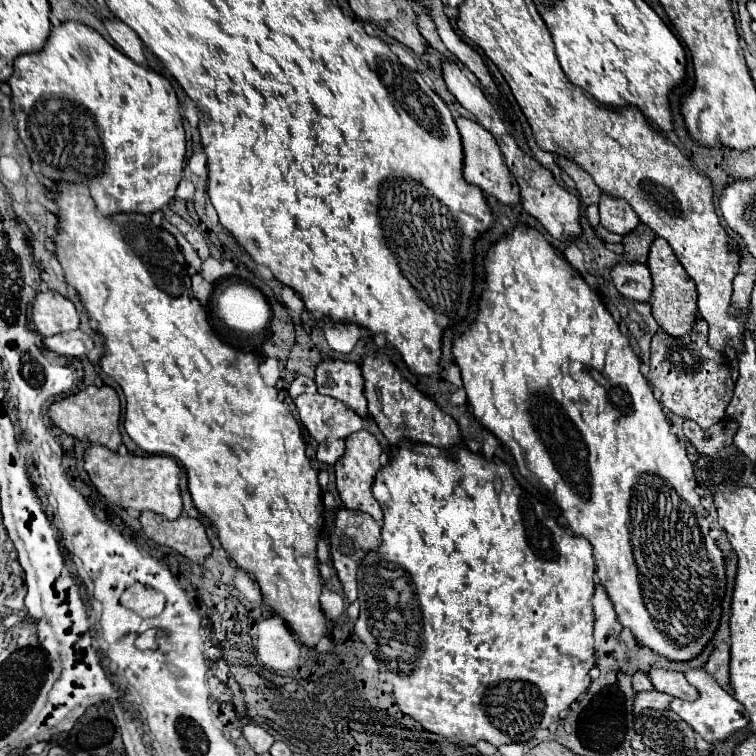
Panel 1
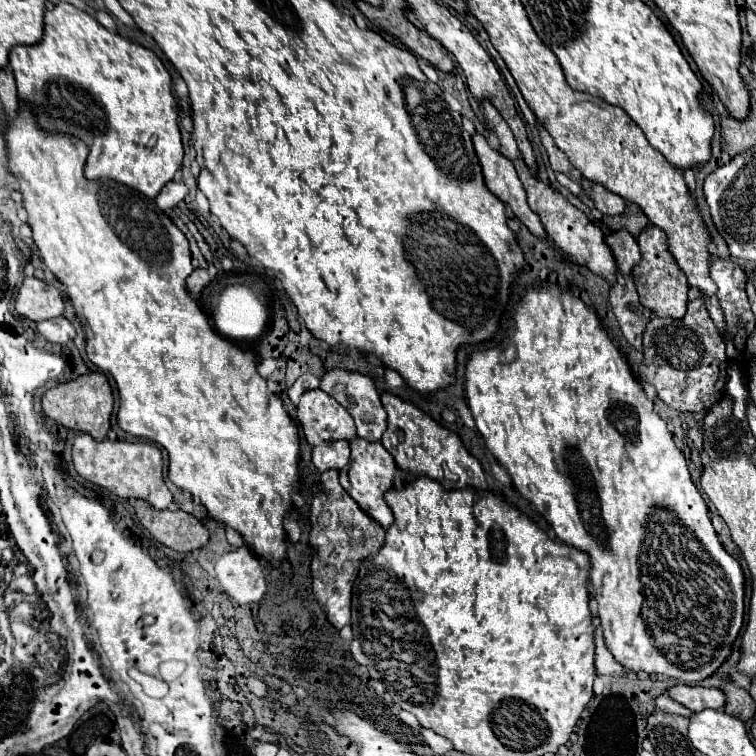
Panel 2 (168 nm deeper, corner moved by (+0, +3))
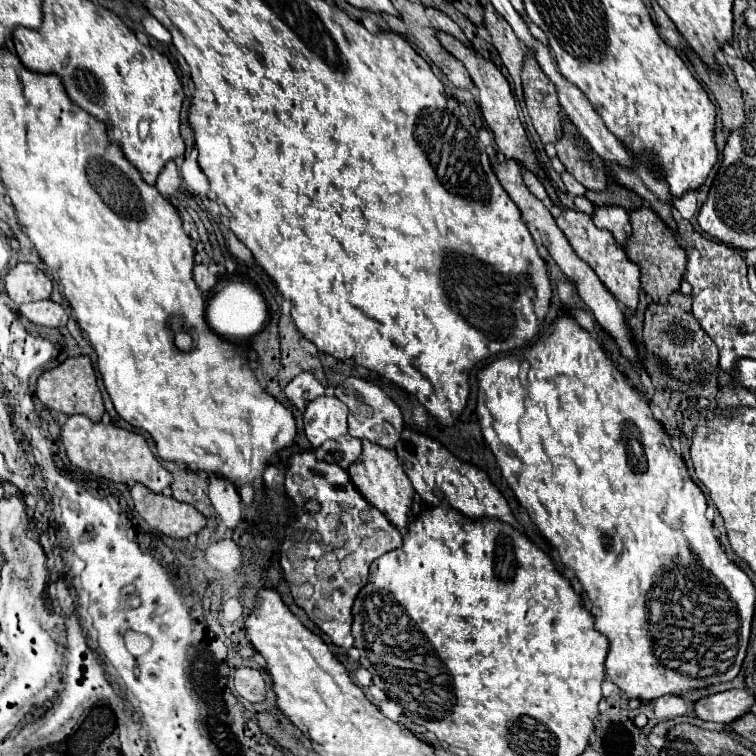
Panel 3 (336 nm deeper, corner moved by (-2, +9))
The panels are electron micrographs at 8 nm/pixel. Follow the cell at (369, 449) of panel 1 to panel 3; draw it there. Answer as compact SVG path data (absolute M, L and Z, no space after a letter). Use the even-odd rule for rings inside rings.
M362 441L362 445L364 445L362 455L348 469L348 475L350 475L352 483L356 485L356 489L364 495L364 499L368 499L368 503L372 503L378 511L382 511L388 517L388 521L402 531L408 527L410 517L412 517L414 487L400 463L396 451L390 451L386 447L380 447L376 443L368 443L368 441Z

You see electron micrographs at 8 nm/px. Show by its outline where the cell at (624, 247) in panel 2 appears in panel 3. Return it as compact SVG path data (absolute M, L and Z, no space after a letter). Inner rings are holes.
M620 205L594 207L592 221L594 221L594 225L600 227L600 229L610 229L610 233L614 235L614 239L620 241L620 243L624 243L626 237L630 235L628 213L626 213L626 209L620 207Z

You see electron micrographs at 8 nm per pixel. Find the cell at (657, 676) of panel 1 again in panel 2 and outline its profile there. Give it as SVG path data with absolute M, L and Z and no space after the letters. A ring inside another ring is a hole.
M672 685L666 689L666 695L672 697L674 701L682 703L690 711L702 711L704 707L712 707L712 709L724 707L724 697L722 697L720 689L712 689L712 687Z

